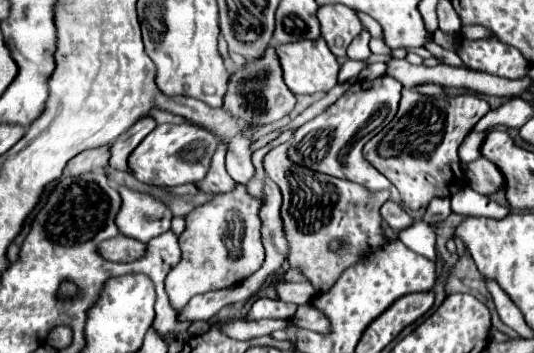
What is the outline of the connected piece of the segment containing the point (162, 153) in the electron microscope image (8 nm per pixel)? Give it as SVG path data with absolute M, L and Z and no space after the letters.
M158 125L130 153L128 167L138 181L148 183L148 185L176 187L176 185L184 185L184 183L196 183L206 175L214 149L216 149L216 139L204 127L196 127L196 125Z

